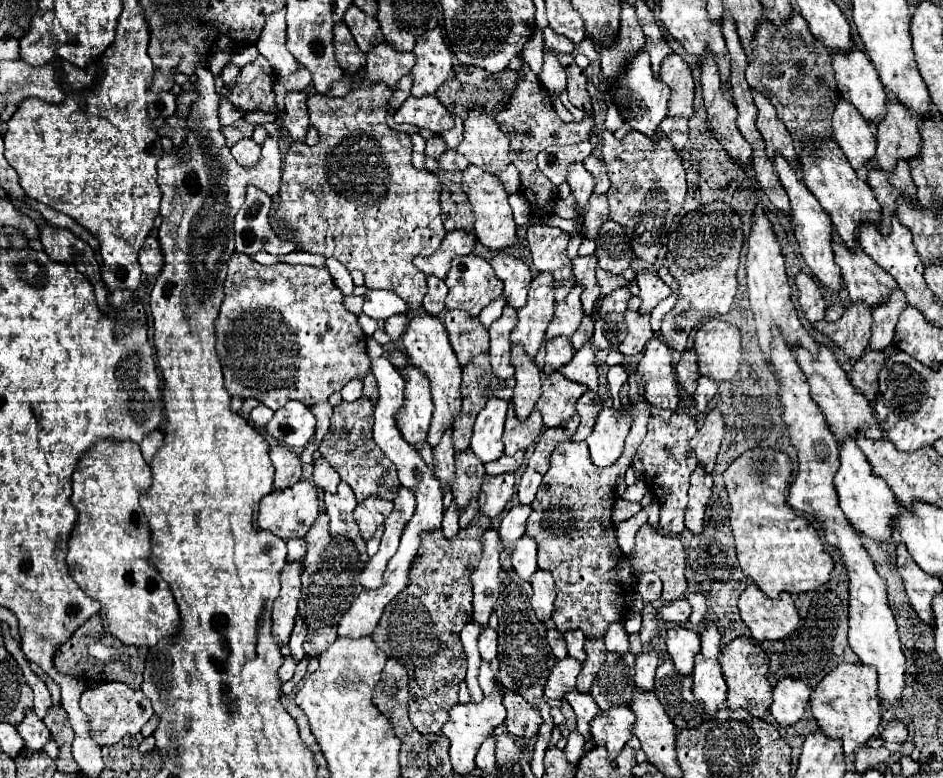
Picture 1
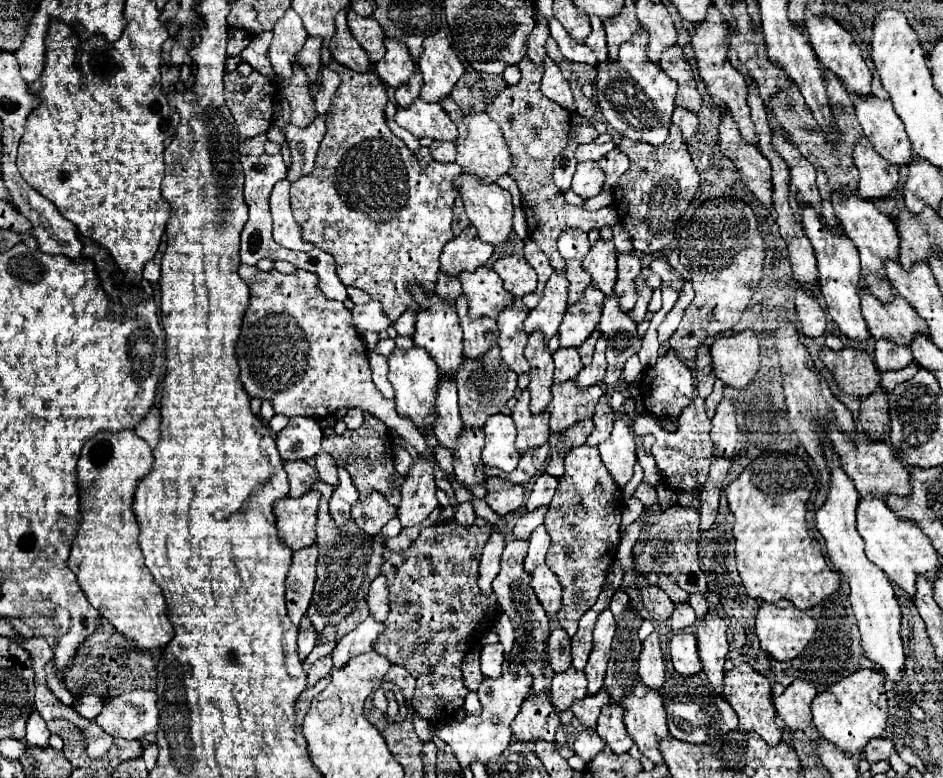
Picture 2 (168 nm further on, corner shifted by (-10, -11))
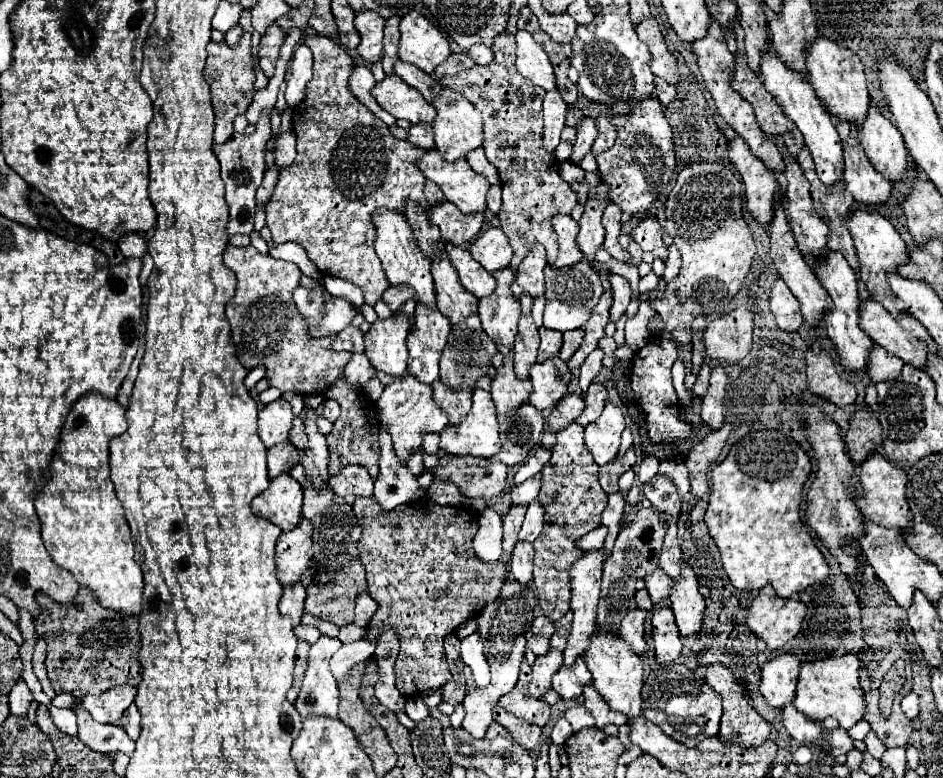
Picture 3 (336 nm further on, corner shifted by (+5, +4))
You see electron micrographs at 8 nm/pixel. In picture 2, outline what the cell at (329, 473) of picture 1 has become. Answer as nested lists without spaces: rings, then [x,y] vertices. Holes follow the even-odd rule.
[[[320,450],[316,456],[314,456],[314,462],[316,462],[316,472],[318,472],[318,478],[326,484],[332,484],[336,486],[336,464],[332,460],[332,456],[328,456],[324,450]]]

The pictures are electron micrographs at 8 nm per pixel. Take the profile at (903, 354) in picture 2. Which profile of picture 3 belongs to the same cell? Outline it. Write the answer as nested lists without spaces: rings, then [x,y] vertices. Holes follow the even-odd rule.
[[[875,345],[869,351],[869,365],[867,365],[867,373],[869,377],[879,383],[885,379],[895,379],[899,377],[903,367],[903,361],[899,357],[895,357],[893,353],[889,353],[887,349],[881,349],[879,345]]]

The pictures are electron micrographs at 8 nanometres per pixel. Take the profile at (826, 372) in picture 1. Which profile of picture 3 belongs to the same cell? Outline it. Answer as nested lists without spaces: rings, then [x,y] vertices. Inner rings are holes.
[[[869,453],[869,457],[859,465],[859,483],[863,487],[863,495],[853,495],[853,501],[861,507],[861,513],[867,519],[891,529],[905,529],[907,525],[911,525],[909,505],[905,499],[907,475],[901,467],[895,467],[879,453]]]

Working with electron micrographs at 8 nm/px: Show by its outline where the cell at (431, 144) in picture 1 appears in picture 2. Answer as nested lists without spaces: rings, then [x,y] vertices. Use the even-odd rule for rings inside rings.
[[[432,142],[430,154],[438,162],[454,162],[456,160],[456,144],[454,142]]]

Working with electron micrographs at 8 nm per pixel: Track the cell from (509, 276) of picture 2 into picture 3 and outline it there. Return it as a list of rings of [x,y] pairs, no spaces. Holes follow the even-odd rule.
[[[491,227],[471,245],[471,255],[489,273],[495,273],[499,269],[509,267],[511,257],[513,257],[513,249],[509,245],[507,235],[499,227]]]

